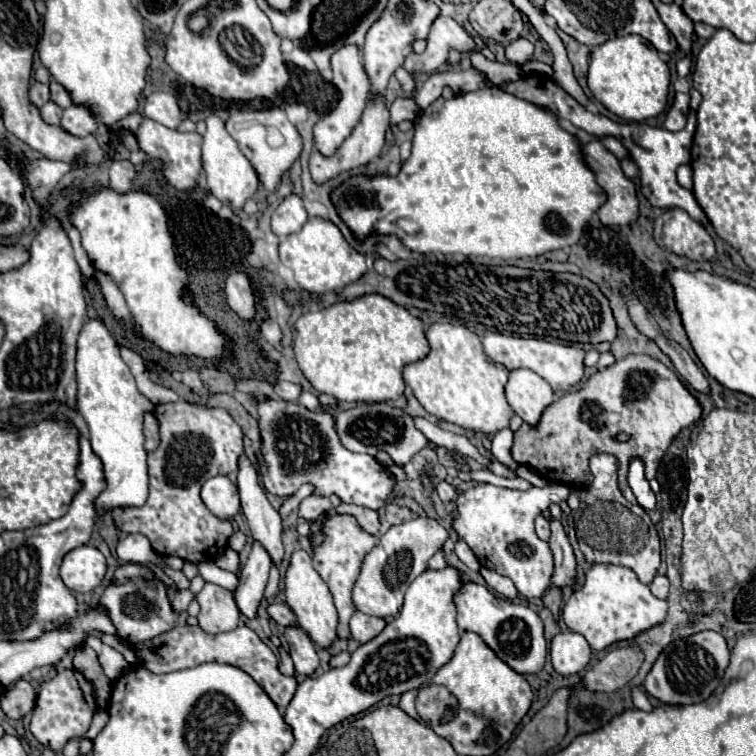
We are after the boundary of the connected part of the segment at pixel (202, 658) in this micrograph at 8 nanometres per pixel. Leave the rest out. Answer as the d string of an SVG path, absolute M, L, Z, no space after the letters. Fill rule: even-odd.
M177 625L171 631L155 637L151 641L133 645L133 651L135 651L137 659L139 659L139 665L149 669L151 673L157 673L157 675L179 671L179 669L197 667L197 665L209 663L209 661L227 663L227 665L239 667L245 673L249 673L257 681L257 685L263 687L263 691L273 699L273 703L281 711L285 711L285 707L289 705L289 701L291 701L291 697L293 697L293 693L297 689L297 679L295 677L285 677L285 675L279 673L275 653L247 625L239 625L233 631L217 633L217 635L209 635L209 633L201 631L201 627Z

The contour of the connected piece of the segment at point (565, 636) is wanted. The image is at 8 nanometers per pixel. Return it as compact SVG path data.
M559 633L551 641L551 665L559 675L579 673L591 659L591 647L579 633Z

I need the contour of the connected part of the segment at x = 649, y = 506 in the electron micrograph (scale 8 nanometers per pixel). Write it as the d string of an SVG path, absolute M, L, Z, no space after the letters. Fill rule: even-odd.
M639 459L631 461L629 467L629 485L637 497L637 503L645 509L645 511L653 511L655 509L655 495L643 475L643 463Z

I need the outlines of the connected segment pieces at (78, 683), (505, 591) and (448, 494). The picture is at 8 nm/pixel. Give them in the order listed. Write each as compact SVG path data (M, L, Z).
M63 669L53 679L41 683L39 695L35 699L29 731L43 747L49 747L51 751L59 753L69 739L85 737L95 709L97 703L93 695L93 685L77 669Z
M481 567L479 573L487 581L487 587L491 587L493 591L497 591L499 595L503 595L507 599L515 599L517 597L517 589L515 589L515 585L513 585L513 581L509 577L499 575L499 573L495 573L491 569L485 569L485 567Z
M439 481L439 483L435 485L435 489L437 489L437 493L439 493L439 497L441 497L443 503L453 501L453 499L457 497L457 491L455 491L447 481Z

